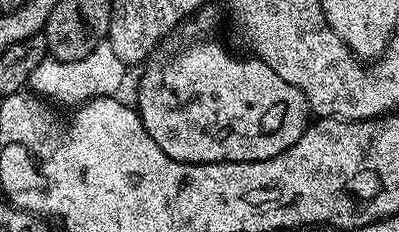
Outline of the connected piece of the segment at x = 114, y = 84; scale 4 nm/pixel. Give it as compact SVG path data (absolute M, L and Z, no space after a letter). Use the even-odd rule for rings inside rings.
M104 41L99 43L87 57L82 57L79 61L39 63L37 69L33 69L27 87L34 94L40 97L46 96L48 100L54 101L56 104L78 105L87 102L88 99L106 99L118 96L123 82L127 79L127 71L129 71L128 64L123 63L121 57L117 57L117 53L113 53L111 42Z

